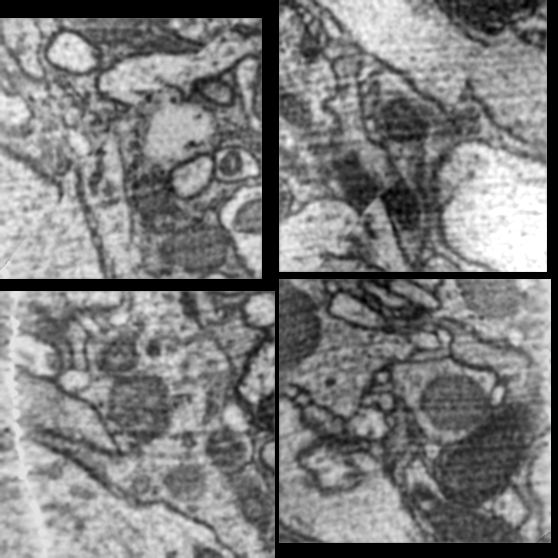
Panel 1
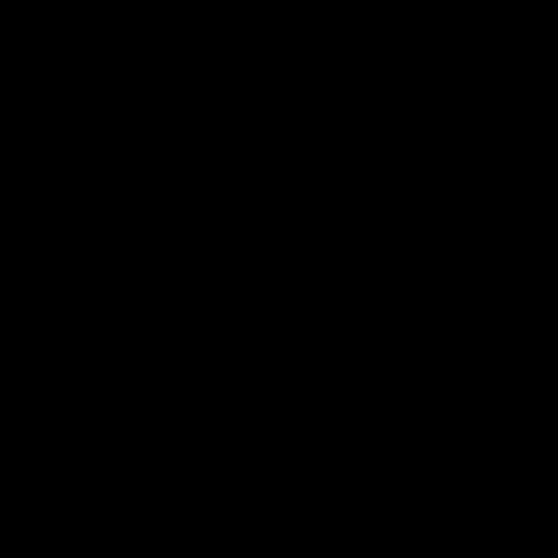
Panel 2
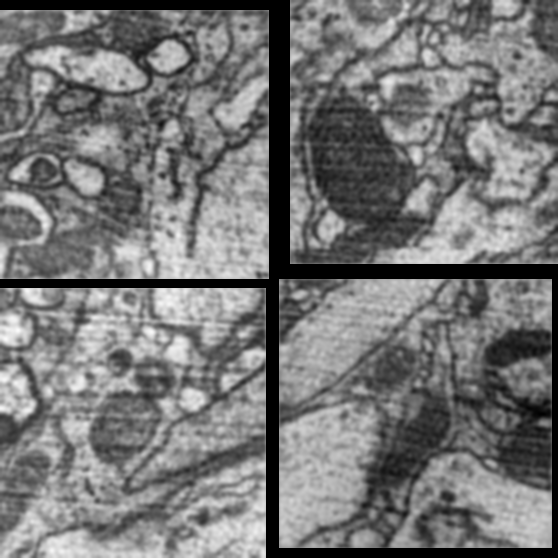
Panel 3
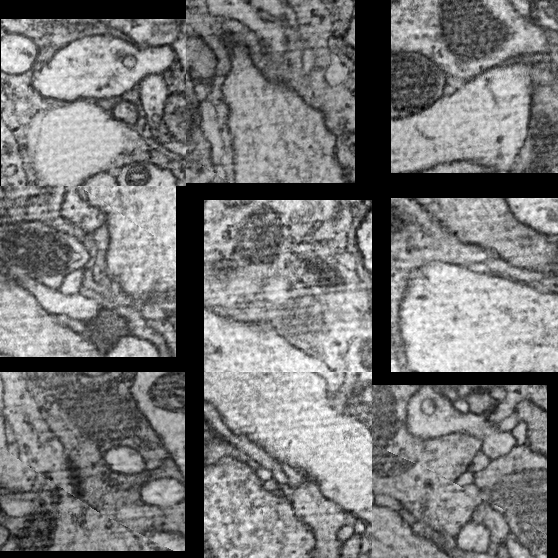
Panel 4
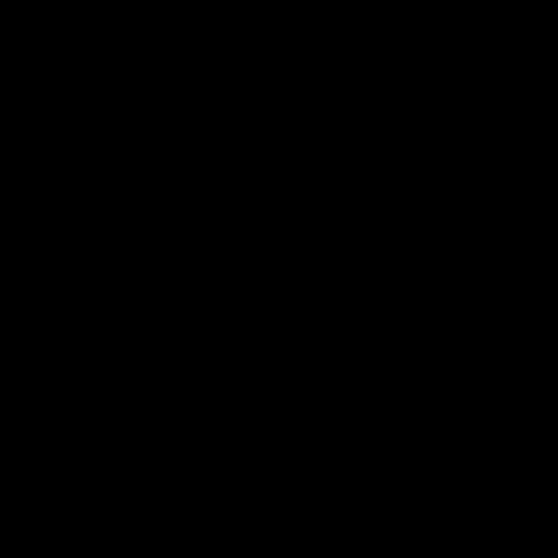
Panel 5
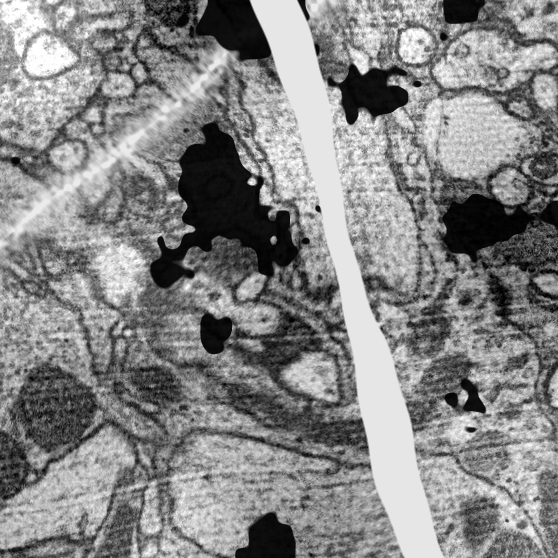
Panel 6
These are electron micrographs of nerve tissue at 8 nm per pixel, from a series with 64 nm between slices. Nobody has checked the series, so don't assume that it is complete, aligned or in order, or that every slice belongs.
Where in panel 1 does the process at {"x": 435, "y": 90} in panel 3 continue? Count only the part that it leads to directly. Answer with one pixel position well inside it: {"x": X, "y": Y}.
{"x": 450, "y": 400}

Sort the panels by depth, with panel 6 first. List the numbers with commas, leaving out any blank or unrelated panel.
6, 4, 1, 3

